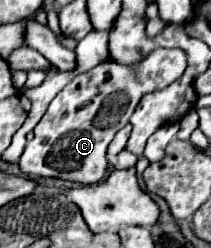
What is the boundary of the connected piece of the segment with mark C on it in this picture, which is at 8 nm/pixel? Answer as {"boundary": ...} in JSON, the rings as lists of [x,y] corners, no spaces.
{"boundary":[[[157,48],[153,50],[141,64],[135,66],[125,66],[119,62],[101,62],[99,66],[91,68],[89,72],[83,72],[75,76],[49,104],[47,112],[35,126],[35,136],[31,142],[27,142],[25,152],[19,160],[21,174],[27,178],[57,178],[57,180],[71,180],[77,184],[97,184],[105,178],[107,172],[107,146],[111,144],[115,132],[123,128],[133,110],[137,108],[139,100],[143,94],[153,92],[153,90],[163,90],[169,86],[173,80],[177,80],[187,68],[187,54],[181,48]]]}

